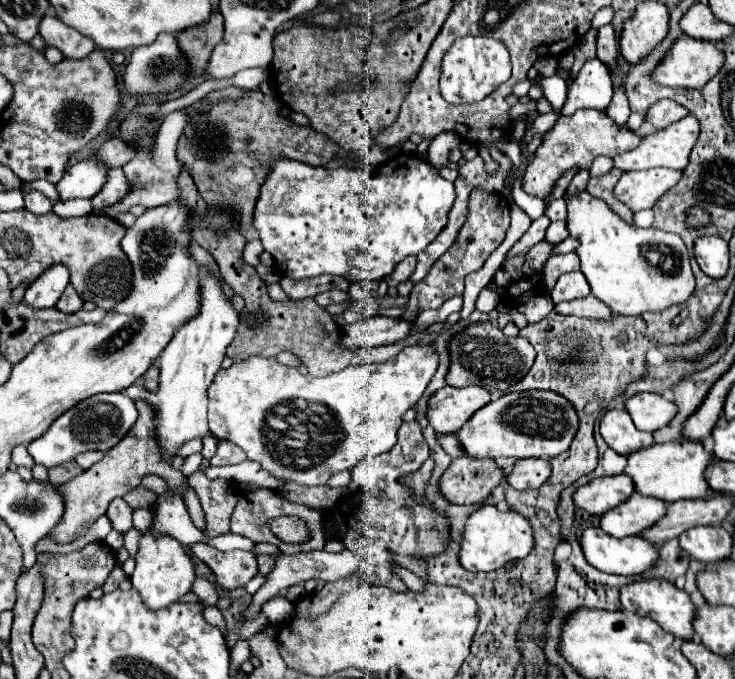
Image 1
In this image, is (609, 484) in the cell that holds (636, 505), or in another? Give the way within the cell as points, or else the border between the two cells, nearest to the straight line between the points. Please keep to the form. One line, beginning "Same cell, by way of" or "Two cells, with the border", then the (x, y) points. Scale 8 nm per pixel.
Two cells, with the border (600, 516), (610, 511), (610, 509), (617, 507), (618, 505), (620, 505), (620, 503), (627, 501), (635, 492)

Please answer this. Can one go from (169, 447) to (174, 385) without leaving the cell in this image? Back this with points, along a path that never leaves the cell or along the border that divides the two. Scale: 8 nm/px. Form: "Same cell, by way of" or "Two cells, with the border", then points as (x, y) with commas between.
Same cell, by way of (172, 416)

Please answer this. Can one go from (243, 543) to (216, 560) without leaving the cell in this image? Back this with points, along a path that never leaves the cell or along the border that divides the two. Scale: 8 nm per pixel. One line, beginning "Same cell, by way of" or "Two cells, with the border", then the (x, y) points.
Two cells, with the border (210, 541), (211, 546), (214, 546), (216, 549), (219, 549), (220, 551), (228, 552), (231, 550), (241, 549), (253, 552)

